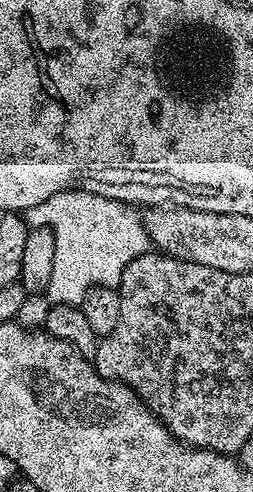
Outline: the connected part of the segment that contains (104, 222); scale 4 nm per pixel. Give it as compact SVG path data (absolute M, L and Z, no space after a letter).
M92 191L53 193L41 205L25 213L28 227L49 227L55 234L57 254L53 261L53 281L45 292L52 304L82 304L87 292L96 287L115 287L131 261L151 247L142 218L130 203L119 203Z

